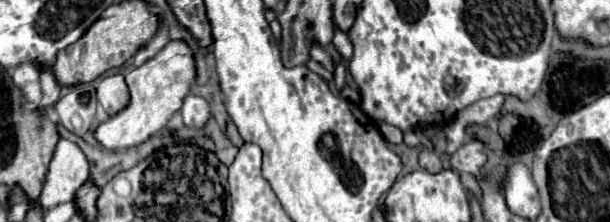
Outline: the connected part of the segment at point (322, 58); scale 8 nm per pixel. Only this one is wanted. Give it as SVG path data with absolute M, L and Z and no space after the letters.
M313 45L313 47L311 47L311 59L319 61L327 71L333 72L333 61L331 61L331 57L325 53L325 49L323 49L323 47Z

